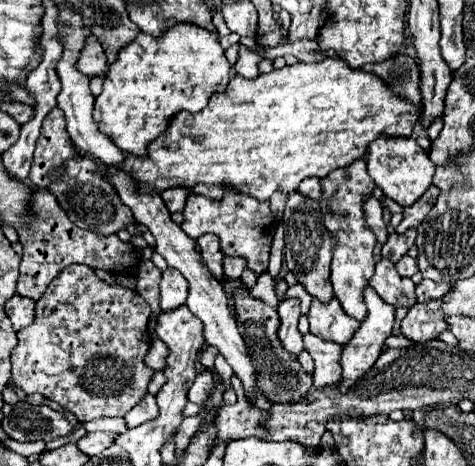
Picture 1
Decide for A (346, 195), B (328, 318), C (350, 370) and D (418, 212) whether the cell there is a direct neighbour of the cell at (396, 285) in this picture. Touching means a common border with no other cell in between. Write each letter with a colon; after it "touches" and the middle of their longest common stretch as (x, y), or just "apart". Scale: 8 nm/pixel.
A: touches (373, 273)
B: apart
C: touches (380, 297)
D: apart

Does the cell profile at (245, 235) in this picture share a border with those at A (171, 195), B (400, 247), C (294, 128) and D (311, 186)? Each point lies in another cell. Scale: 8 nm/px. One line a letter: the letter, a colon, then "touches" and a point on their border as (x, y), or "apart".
A: touches (185, 201)
B: apart
C: touches (233, 190)
D: apart

